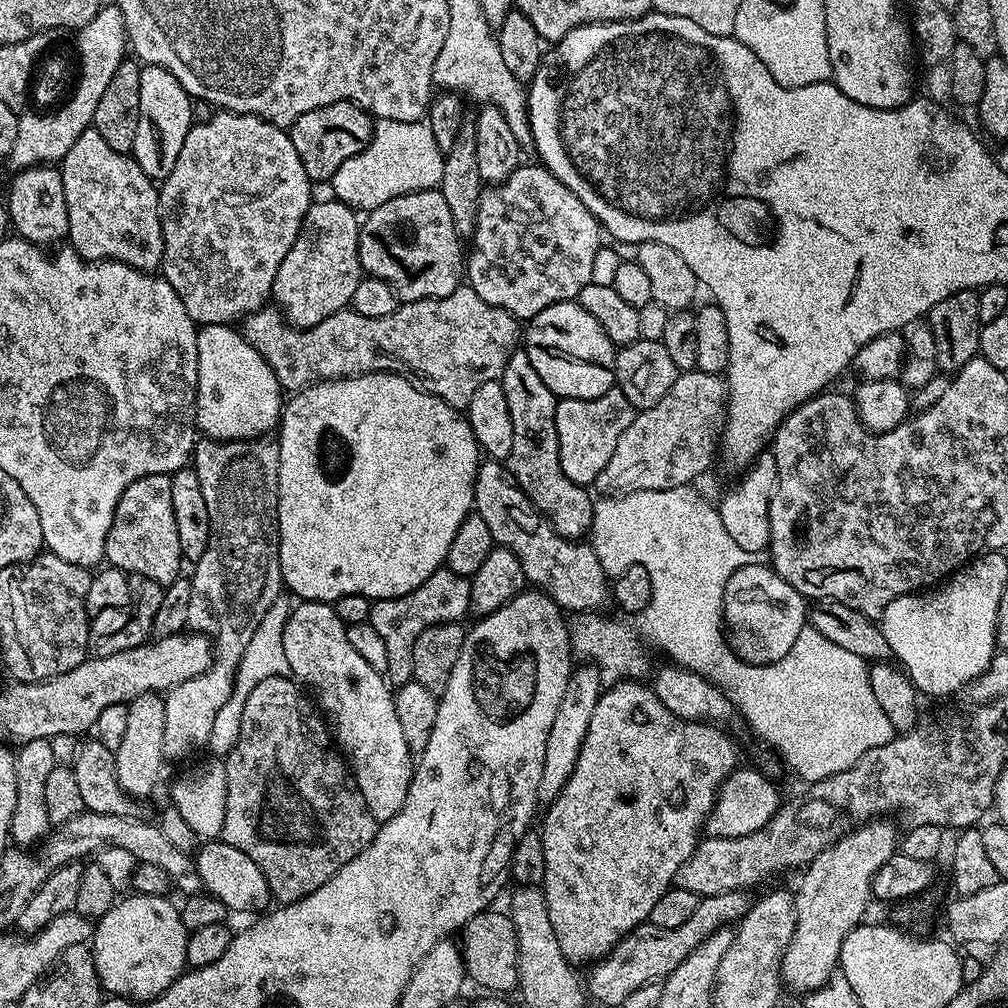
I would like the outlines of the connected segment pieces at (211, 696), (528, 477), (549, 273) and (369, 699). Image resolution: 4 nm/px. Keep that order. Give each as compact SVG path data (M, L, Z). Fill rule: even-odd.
M207 438L197 439L194 449L194 467L198 478L202 482L202 495L206 498L206 514L210 514L210 542L206 546L206 554L202 554L200 560L195 561L196 568L190 573L192 589L190 590L190 614L188 615L188 628L191 631L207 636L212 641L212 664L198 678L190 678L190 682L182 682L178 686L168 689L164 696L166 706L166 734L162 734L162 750L165 761L184 760L192 756L196 751L207 749L210 742L210 730L214 730L214 718L218 718L218 710L226 706L226 702L232 693L232 687L236 681L236 671L242 662L242 654L246 654L246 646L254 638L262 618L266 618L266 610L274 601L282 595L282 581L280 578L280 523L278 522L278 470L280 469L280 445L268 438L255 440L210 440Z
M523 350L510 354L499 378L502 390L506 390L506 402L510 405L510 422L514 422L514 447L506 461L506 467L530 502L548 517L558 534L568 540L587 537L592 526L594 500L588 497L589 489L583 484L570 482L562 474L562 462L558 458L558 430L556 406L558 397L548 389L546 382L538 378L538 370L530 366L530 358Z
M539 162L521 163L501 184L485 187L480 193L476 229L470 237L472 252L470 248L466 256L467 283L482 302L490 302L490 306L506 310L517 321L527 322L546 310L546 306L576 300L582 286L592 283L590 269L594 266L594 254L602 246L600 236L602 226L594 214L548 168Z
M305 600L297 605L289 611L282 634L282 650L286 650L292 676L311 693L330 721L335 743L356 777L370 814L377 822L394 818L410 790L414 754L406 746L402 722L398 722L393 689L382 673L350 646L350 638L346 638L348 625L338 618L331 603Z

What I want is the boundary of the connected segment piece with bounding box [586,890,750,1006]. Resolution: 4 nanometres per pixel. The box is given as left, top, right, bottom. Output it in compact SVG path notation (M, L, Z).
M744 890L737 892L723 892L713 896L703 897L694 910L694 915L683 926L676 926L672 930L654 926L650 923L640 924L627 936L623 936L608 953L595 961L587 969L586 992L600 1004L619 1006L626 1002L626 997L638 986L657 983L663 980L684 961L710 934L719 928L735 925L745 916L750 907L749 893Z

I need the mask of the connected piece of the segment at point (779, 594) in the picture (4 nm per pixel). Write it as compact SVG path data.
M767 563L742 564L733 567L724 581L724 622L730 633L732 651L748 664L773 664L786 658L786 654L790 654L790 646L798 642L798 634L802 634L809 619L810 608L806 597L794 590L794 586L790 586L790 582L786 582L786 578L779 576Z

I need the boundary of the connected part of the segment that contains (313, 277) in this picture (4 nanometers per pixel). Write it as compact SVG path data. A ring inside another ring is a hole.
M317 199L310 205L298 238L290 246L290 254L282 258L274 278L271 299L293 328L313 328L330 314L345 311L362 279L358 254L361 221L350 205L327 199Z

